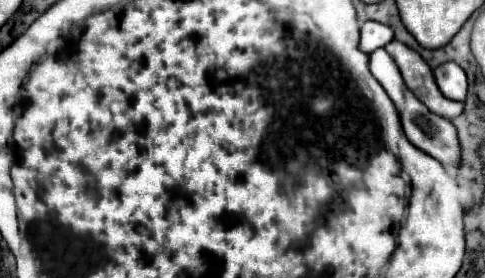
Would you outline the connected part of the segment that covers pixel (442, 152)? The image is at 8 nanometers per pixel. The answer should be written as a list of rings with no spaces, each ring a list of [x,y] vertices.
[[[377,48],[375,52],[369,54],[369,70],[371,74],[379,80],[379,84],[385,88],[385,92],[389,94],[389,98],[393,100],[393,104],[399,110],[401,116],[401,124],[405,130],[405,136],[409,138],[409,142],[417,148],[421,148],[425,154],[433,156],[437,162],[443,164],[445,170],[449,170],[451,174],[457,172],[461,160],[461,146],[459,146],[459,138],[457,138],[457,128],[453,126],[453,122],[449,122],[447,118],[441,118],[437,114],[433,114],[423,102],[419,102],[415,98],[413,92],[409,92],[403,84],[403,78],[399,76],[399,70],[395,70],[395,62],[391,60],[391,56],[387,56],[387,52],[383,48]]]

